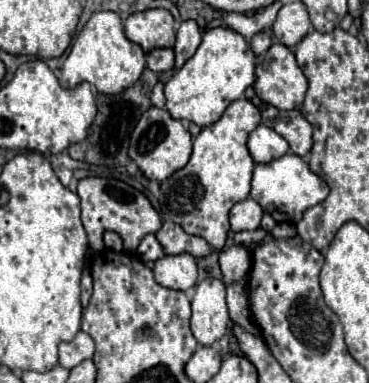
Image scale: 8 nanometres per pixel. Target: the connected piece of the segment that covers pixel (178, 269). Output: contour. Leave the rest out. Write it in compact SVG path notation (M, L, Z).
M190 254L164 256L154 264L154 278L160 286L172 290L188 290L196 284L196 260Z

